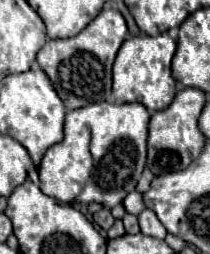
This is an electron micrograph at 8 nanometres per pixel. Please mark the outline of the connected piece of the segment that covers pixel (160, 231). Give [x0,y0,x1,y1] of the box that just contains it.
[139,210,167,238]

